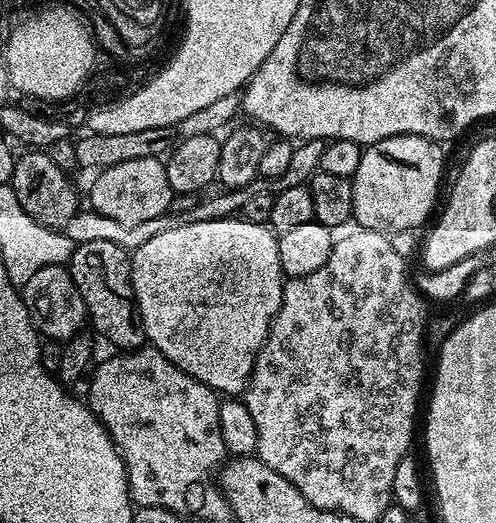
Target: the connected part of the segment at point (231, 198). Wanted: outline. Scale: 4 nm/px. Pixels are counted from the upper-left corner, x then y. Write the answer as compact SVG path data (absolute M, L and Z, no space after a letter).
M307 139L299 143L295 148L295 158L290 160L290 165L283 172L282 176L276 178L262 178L257 176L248 185L242 188L219 191L210 198L199 199L191 209L185 212L168 211L162 216L154 217L153 220L144 220L137 225L119 223L108 216L102 216L96 210L91 208L82 208L78 210L74 217L67 222L64 227L64 233L75 244L89 243L95 240L107 240L110 243L118 244L126 251L133 251L146 244L151 237L159 236L161 233L170 232L172 229L182 228L185 224L201 223L204 220L218 220L228 217L235 217L243 211L247 201L258 196L259 193L266 192L273 196L280 194L288 188L294 188L305 185L311 181L313 174L319 171L322 152L325 151L326 144L323 139Z

